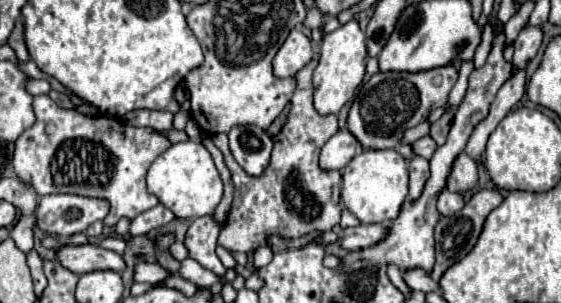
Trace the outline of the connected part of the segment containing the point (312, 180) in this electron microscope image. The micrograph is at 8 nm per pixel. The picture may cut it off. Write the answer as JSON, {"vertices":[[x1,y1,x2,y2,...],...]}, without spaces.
{"vertices":[[312,60,296,74,298,86,292,96,292,106,286,124,272,138,274,150,270,156,270,164,262,172,262,176,250,176,239,166,229,150,226,133,216,134,212,138,232,172,232,182,236,188,234,202,218,238,218,244,230,252,252,254,256,248,266,246,270,236,292,240,316,230,332,230,340,222,342,176,338,170,322,170,318,166,320,150,324,142,338,132,338,122,334,116,320,116,312,106,312,72,317,64,317,60]]}

